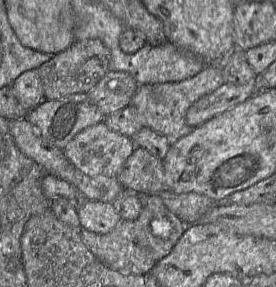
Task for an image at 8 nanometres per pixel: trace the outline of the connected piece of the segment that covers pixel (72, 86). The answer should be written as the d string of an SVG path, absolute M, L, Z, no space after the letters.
M98 39L75 40L68 48L37 68L43 86L44 100L55 100L70 94L88 93L108 71L109 49Z

